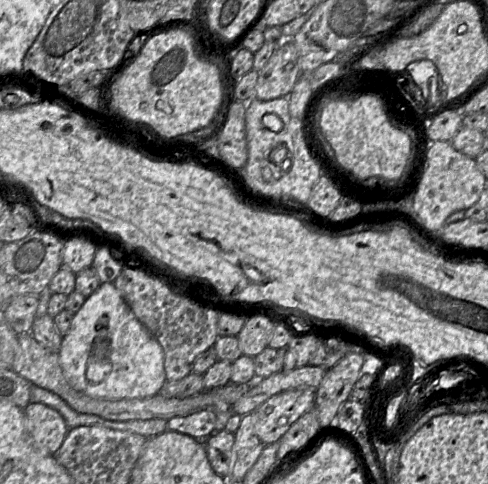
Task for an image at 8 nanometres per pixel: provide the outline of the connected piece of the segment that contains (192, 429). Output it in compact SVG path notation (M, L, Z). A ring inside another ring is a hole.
M204 409L168 420L168 430L188 435L197 440L206 440L216 432L217 411Z

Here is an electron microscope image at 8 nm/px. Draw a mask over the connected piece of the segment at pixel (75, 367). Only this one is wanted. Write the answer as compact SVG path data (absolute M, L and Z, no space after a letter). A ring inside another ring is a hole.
M111 282L102 283L95 292L87 297L80 310L74 314L70 328L67 334L62 338L62 343L58 354L61 368L70 386L76 391L79 391L92 398L108 400L150 398L160 394L168 382L165 373L165 355L162 346L153 336L153 334L138 320L128 303L122 297L119 290L115 287L114 283Z

